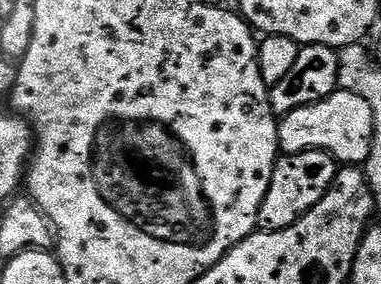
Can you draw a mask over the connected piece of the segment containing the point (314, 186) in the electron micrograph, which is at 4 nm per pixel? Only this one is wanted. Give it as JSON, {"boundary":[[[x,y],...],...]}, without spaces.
{"boundary":[[[307,150],[277,157],[270,188],[262,200],[260,226],[265,231],[285,230],[286,227],[293,226],[322,200],[322,196],[336,179],[337,169],[336,159],[331,158],[325,150]]]}

